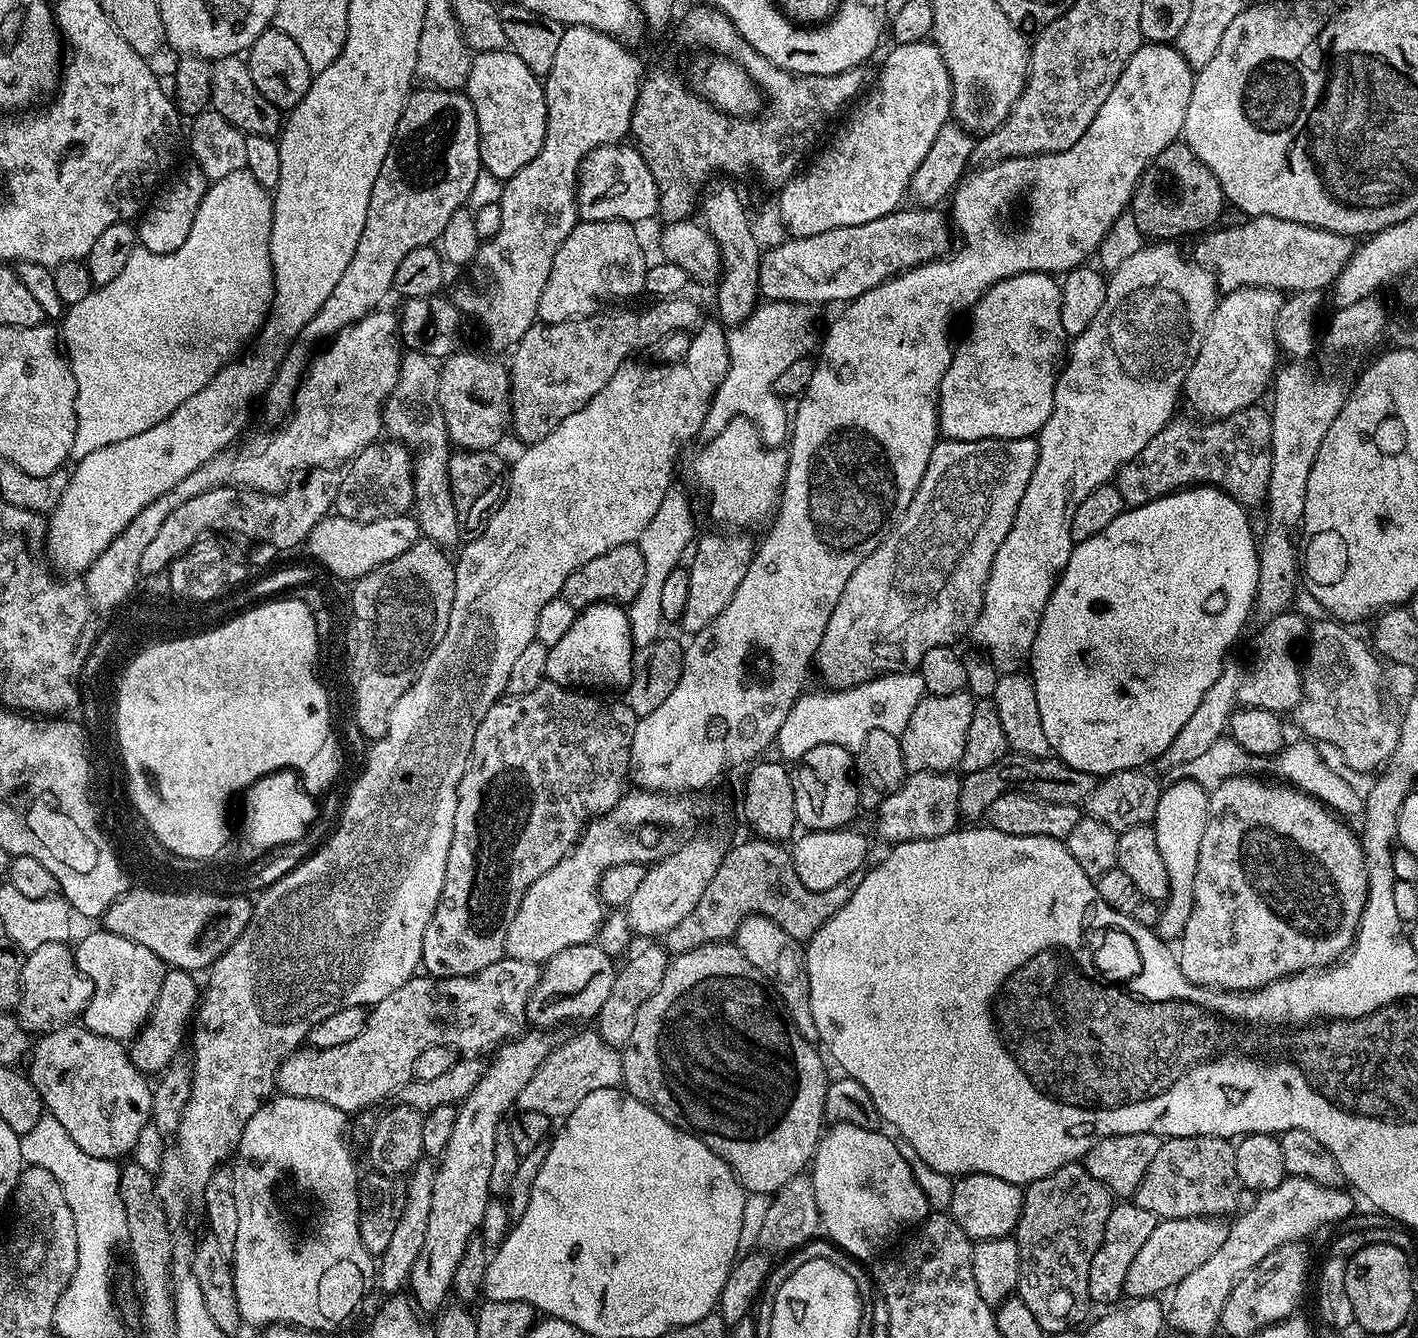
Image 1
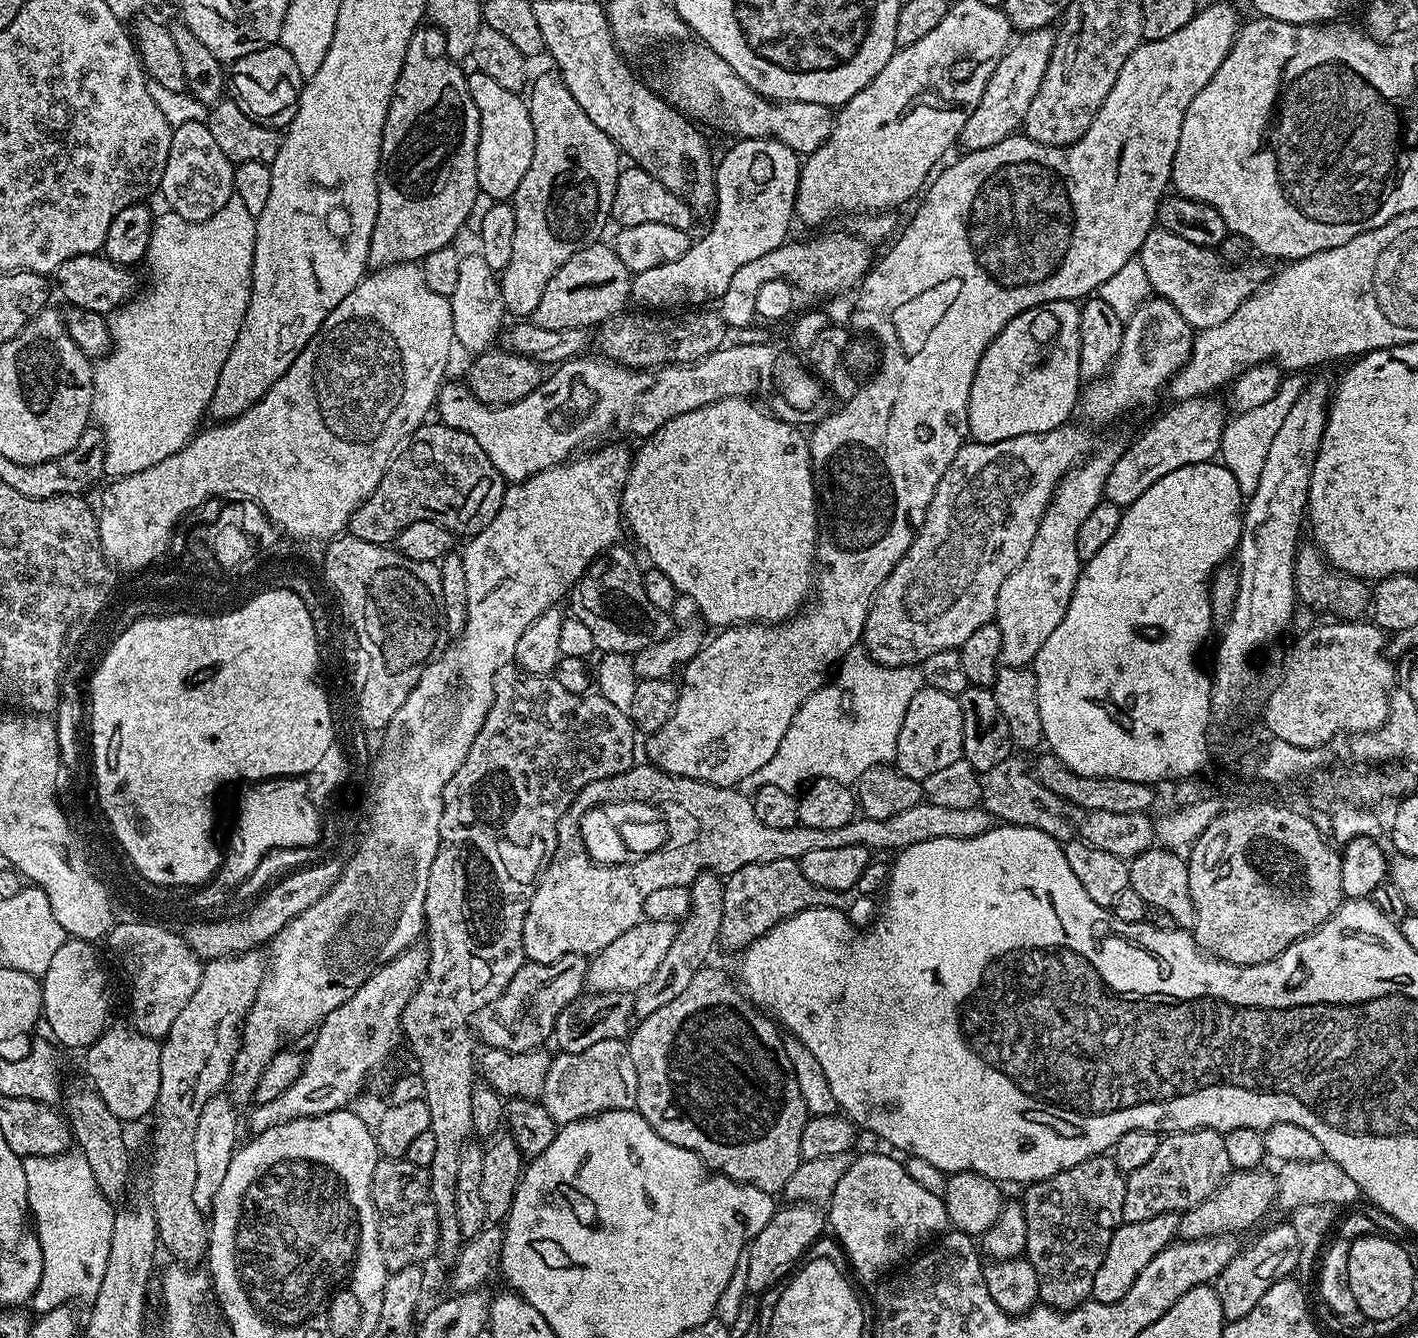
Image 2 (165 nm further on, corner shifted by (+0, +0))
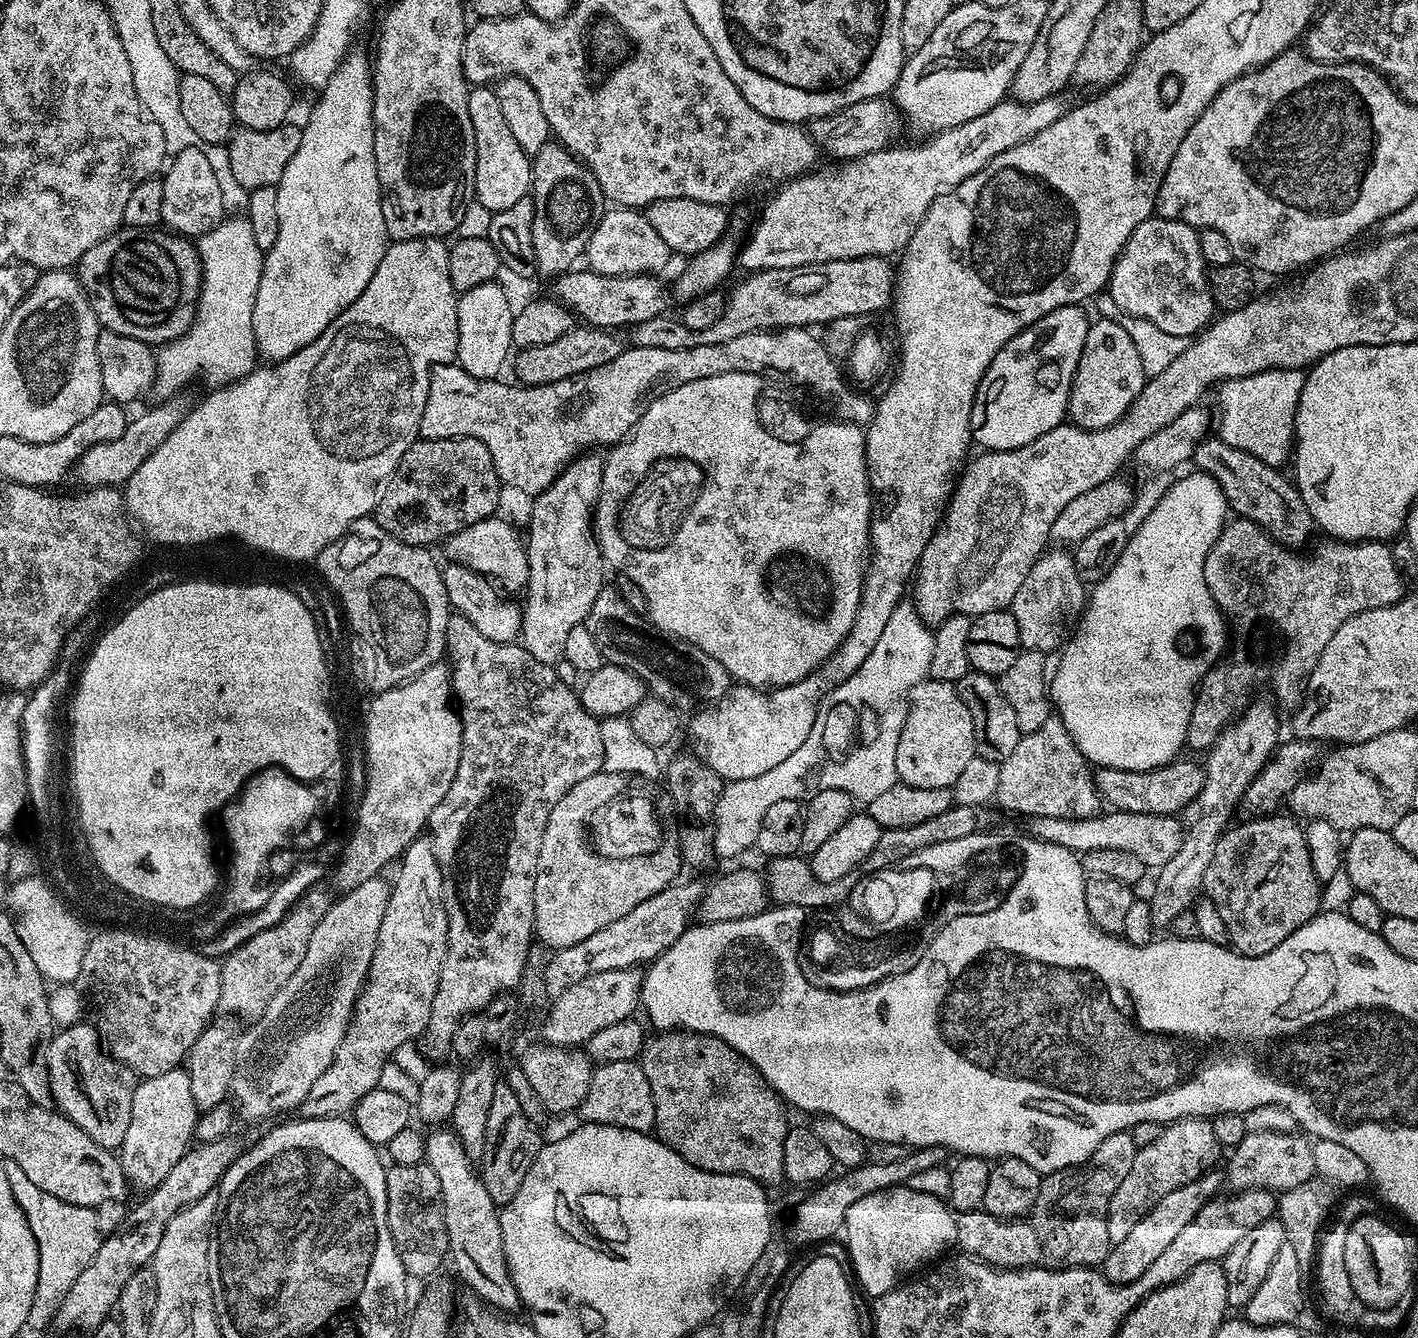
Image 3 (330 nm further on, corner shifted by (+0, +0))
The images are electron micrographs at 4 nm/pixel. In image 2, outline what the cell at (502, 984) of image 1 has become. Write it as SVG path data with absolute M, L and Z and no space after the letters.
M570 954L558 958L558 962L549 964L524 963L518 970L518 974L514 974L514 978L510 978L510 986L506 986L506 990L502 990L502 994L498 994L498 998L494 998L494 1002L490 1002L490 1006L486 1006L476 1015L474 1028L479 1039L481 1036L488 1048L501 1048L507 1052L530 1052L544 1046L547 1040L549 1043L556 1031L558 1014L562 1014L564 1007L585 991L588 961L589 957Z

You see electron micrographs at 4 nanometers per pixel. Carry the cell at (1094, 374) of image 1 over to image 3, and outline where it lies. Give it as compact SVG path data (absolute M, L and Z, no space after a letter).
M1068 550L1052 551L1045 551L1044 555L1034 562L1030 574L1026 574L1026 582L1022 582L1018 594L1014 594L1010 609L1014 614L1014 622L1018 622L1021 649L1029 652L1055 653L1069 639L1086 607L1086 585L1078 574L1073 553Z

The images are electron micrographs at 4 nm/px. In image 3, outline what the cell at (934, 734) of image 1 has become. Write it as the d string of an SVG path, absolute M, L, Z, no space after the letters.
M931 678L914 686L906 722L898 738L897 781L923 788L951 788L974 755L974 718L970 718L970 710L962 702L959 687Z

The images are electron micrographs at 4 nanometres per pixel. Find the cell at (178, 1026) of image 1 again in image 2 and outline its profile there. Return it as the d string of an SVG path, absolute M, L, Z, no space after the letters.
M109 1026L94 1043L86 1049L88 1076L91 1087L110 1106L110 1111L120 1120L140 1120L156 1107L158 1086L162 1082L162 1058L159 1039L136 1031L135 1027Z

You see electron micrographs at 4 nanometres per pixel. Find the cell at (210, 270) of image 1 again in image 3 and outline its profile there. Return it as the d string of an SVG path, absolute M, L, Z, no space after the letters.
M225 218L195 241L200 255L200 297L196 317L177 340L159 345L156 355L155 395L175 397L179 388L201 376L215 390L252 373L258 364L254 338L254 298L262 278L265 251L254 240L247 218Z

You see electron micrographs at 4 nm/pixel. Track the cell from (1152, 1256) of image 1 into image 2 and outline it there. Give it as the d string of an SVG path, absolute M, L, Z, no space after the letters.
M1263 1167L1233 1171L1222 1187L1206 1198L1206 1202L1181 1215L1179 1239L1201 1240L1211 1236L1230 1236L1254 1227L1276 1204L1276 1176L1264 1171Z

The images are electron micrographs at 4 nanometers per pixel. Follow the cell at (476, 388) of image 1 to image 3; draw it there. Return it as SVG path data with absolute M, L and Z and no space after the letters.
M574 326L566 334L562 334L562 338L554 338L554 342L546 342L542 346L534 346L533 348L522 348L515 353L514 364L516 360L516 376L515 379L521 385L529 384L549 384L550 382L562 382L562 378L570 378L574 374L582 374L586 370L590 370L594 366L602 366L606 362L612 362L614 358L618 358L618 354L622 354L625 350L625 341L619 340L617 333L612 330L591 326Z

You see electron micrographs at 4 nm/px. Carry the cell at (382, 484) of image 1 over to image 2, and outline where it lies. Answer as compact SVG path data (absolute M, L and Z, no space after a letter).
M425 422L411 433L407 443L393 455L386 474L382 474L382 482L378 482L376 489L363 504L356 507L349 518L347 531L362 542L388 546L400 535L401 530L410 526L410 522L429 520L438 522L453 534L460 535L461 532L464 538L471 538L494 522L494 514L498 514L502 506L505 487L503 474L494 466L494 462L490 462L490 458L486 458L486 450L482 450L482 446L478 446L470 434L439 422Z

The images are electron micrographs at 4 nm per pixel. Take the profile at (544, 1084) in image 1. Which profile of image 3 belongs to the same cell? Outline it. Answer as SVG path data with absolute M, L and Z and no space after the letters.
M636 1060L610 1062L593 1071L590 1090L578 1109L581 1121L590 1124L613 1124L626 1130L651 1133L656 1127L656 1111L650 1082Z

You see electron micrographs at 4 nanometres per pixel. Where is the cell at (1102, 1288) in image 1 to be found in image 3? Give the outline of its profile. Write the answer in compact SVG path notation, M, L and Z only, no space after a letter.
M1216 1170L1205 1172L1194 1182L1186 1182L1186 1186L1178 1186L1178 1190L1166 1194L1166 1198L1159 1200L1158 1206L1154 1206L1150 1214L1138 1218L1138 1223L1130 1230L1130 1235L1108 1249L1102 1265L1106 1279L1111 1284L1129 1284L1142 1278L1142 1274L1146 1274L1146 1270L1154 1266L1154 1261L1173 1244L1177 1234L1198 1215L1198 1210L1202 1210L1202 1206L1206 1206L1221 1191L1222 1176L1218 1173L1219 1171Z

